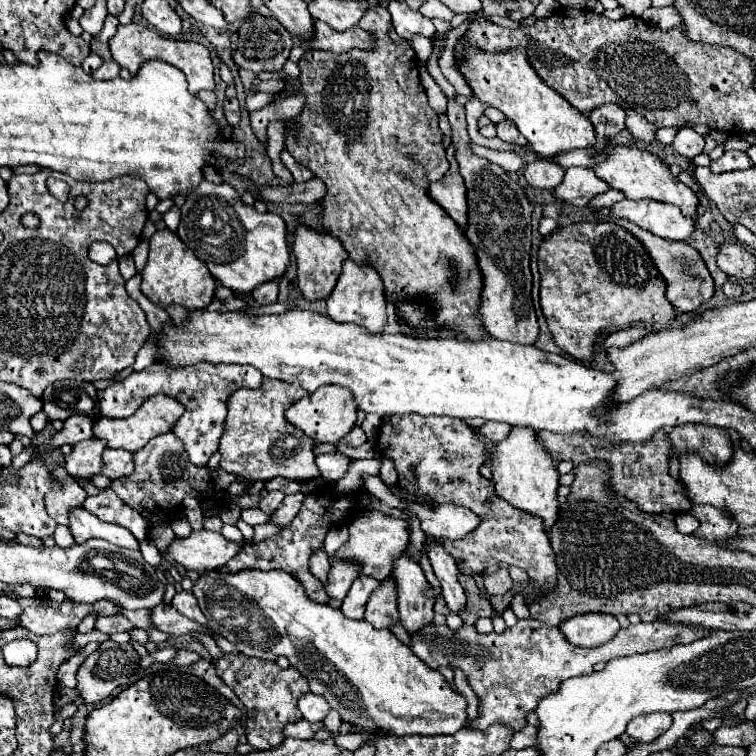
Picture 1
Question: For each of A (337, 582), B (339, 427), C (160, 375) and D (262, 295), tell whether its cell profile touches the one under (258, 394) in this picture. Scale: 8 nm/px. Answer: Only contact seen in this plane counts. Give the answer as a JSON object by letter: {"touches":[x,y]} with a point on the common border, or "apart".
{"A":"apart","B":{"touches":[296,426]},"C":{"touches":[227,408]},"D":"apart"}

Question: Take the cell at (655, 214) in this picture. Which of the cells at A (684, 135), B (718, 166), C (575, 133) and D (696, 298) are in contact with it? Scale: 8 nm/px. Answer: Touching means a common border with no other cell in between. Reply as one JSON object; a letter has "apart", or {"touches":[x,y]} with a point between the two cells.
{"A":"apart","B":"apart","C":"apart","D":{"touches":[643,228]}}

